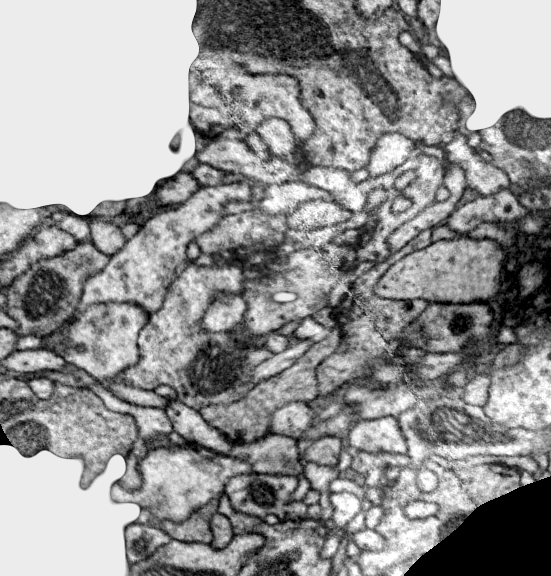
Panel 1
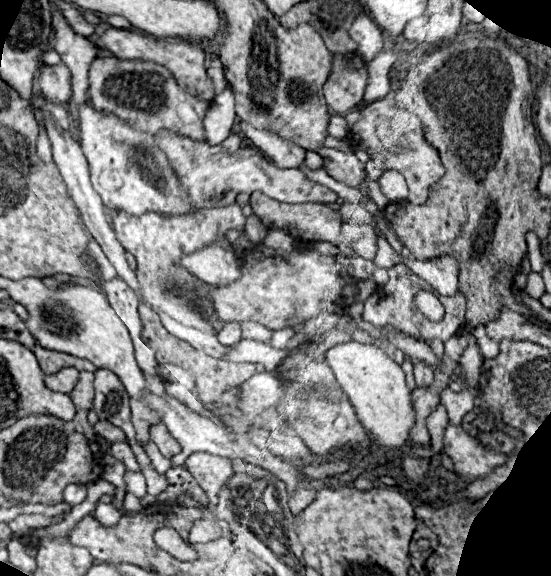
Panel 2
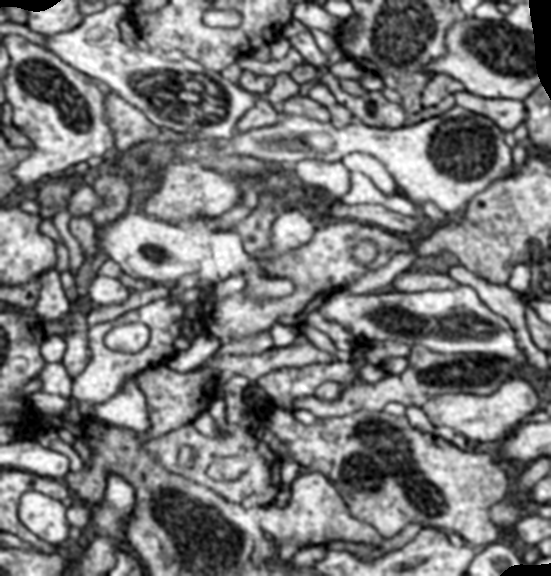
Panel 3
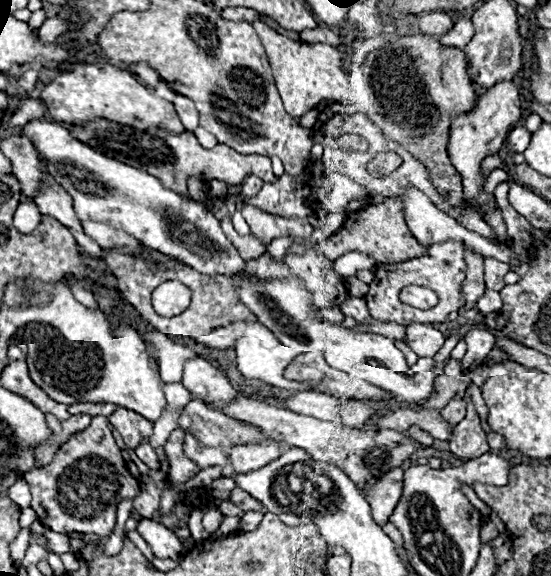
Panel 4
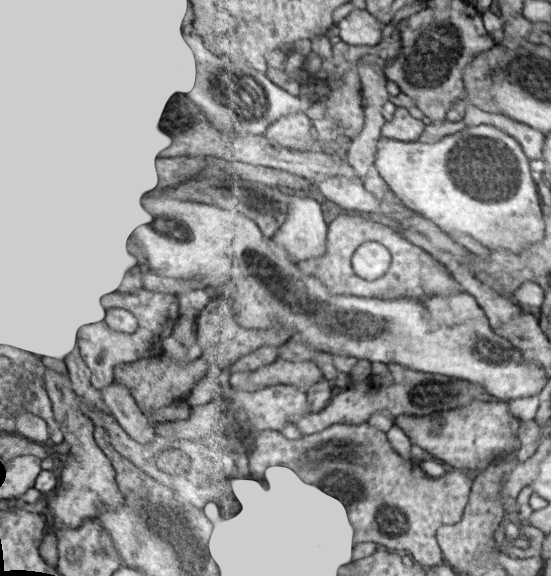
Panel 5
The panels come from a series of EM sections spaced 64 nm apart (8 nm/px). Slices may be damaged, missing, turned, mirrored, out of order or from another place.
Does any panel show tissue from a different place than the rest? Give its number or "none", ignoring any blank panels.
none

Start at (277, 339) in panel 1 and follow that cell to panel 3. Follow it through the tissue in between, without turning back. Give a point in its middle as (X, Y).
(292, 231)

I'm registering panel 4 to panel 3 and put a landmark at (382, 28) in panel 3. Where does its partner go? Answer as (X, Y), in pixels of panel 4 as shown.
(107, 502)

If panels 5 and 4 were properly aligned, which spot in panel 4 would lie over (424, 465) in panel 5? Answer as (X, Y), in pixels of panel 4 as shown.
(157, 77)

